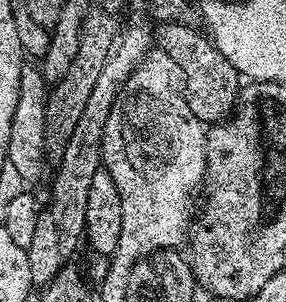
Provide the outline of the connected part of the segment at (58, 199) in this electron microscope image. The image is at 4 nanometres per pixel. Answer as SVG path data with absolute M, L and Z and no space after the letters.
M121 29L121 34L115 40L115 48L109 53L109 61L105 61L105 69L101 69L101 77L97 77L97 85L93 85L93 93L89 97L89 105L85 105L85 113L81 113L81 121L69 145L65 145L65 153L61 161L54 168L55 180L51 183L51 200L39 212L37 230L33 233L33 245L29 245L27 256L29 257L29 273L32 284L46 285L57 277L61 268L68 266L75 255L75 250L85 239L85 205L89 205L89 185L93 182L93 176L103 167L103 138L105 137L105 125L109 121L109 113L113 109L116 99L123 86L129 81L129 77L143 64L144 59L153 50L153 37L135 37L135 29Z

